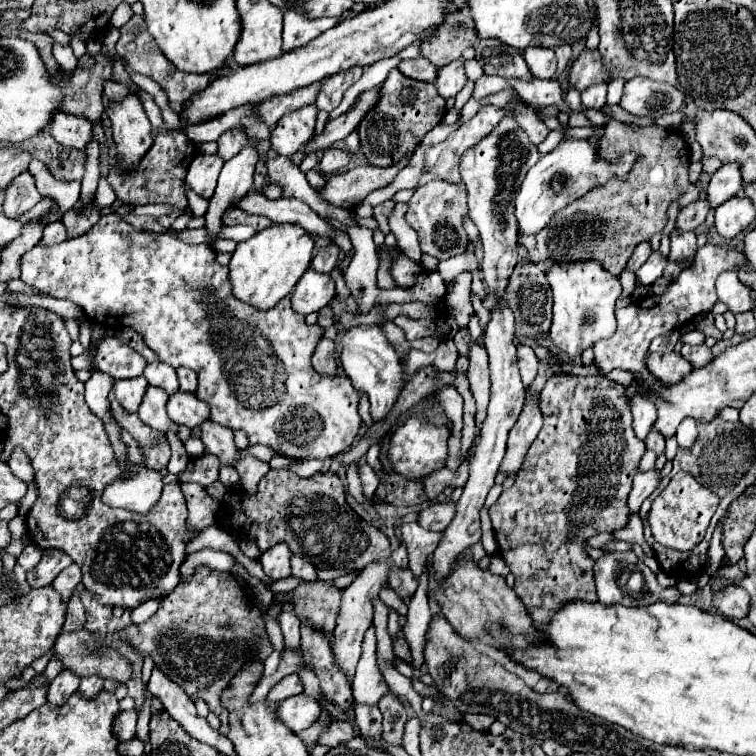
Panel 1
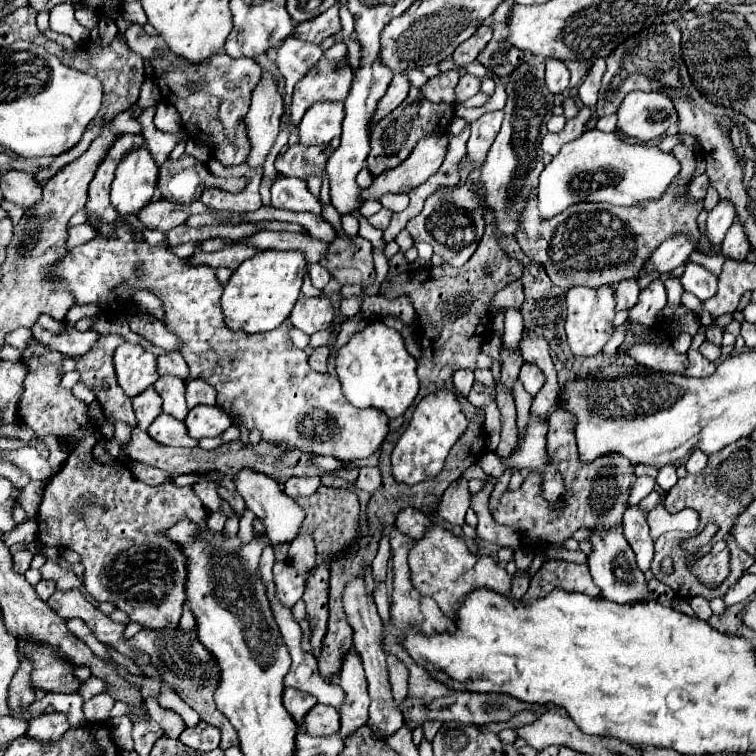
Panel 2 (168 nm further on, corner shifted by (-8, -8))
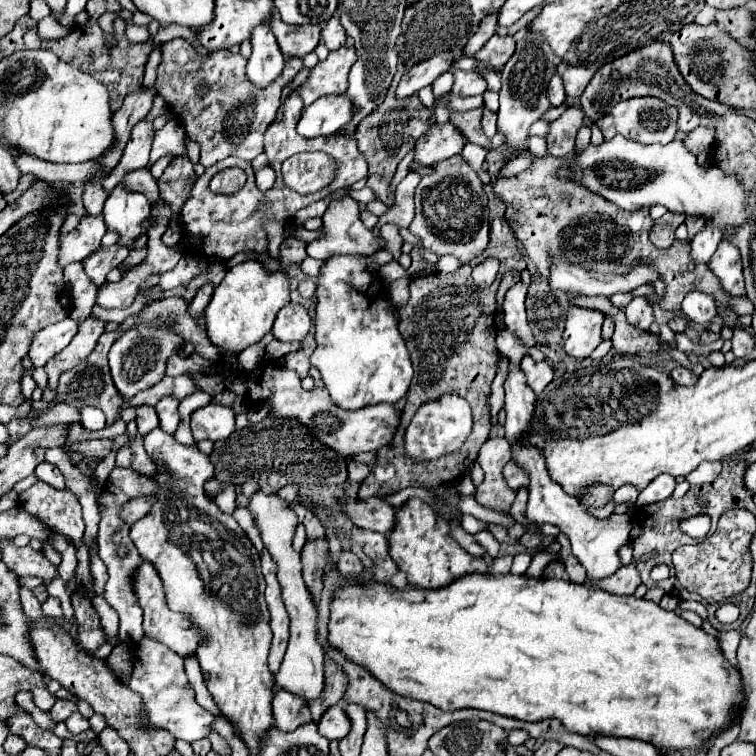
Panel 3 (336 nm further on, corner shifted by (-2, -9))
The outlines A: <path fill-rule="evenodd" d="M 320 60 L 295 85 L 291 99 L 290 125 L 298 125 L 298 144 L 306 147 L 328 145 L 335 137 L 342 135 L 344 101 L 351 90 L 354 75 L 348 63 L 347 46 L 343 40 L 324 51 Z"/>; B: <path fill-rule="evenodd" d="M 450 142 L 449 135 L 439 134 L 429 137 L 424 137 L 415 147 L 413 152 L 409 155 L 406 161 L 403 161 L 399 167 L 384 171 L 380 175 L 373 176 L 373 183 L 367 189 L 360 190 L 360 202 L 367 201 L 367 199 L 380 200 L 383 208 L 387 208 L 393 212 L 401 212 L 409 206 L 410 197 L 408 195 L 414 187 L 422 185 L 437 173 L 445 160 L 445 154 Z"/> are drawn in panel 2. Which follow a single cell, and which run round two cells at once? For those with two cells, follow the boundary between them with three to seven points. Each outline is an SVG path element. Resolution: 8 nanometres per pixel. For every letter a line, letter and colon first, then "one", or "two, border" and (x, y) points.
A: two, border (343, 102), (331, 101), (313, 104), (302, 115), (298, 125)
B: two, border (407, 194), (404, 192), (386, 192), (380, 200)

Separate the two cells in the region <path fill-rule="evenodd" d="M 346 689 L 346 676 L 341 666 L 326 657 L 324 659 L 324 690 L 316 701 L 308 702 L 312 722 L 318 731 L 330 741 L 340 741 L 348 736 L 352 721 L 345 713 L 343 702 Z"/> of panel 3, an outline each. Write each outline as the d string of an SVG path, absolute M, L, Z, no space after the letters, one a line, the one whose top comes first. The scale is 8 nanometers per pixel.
M326 657L324 659L324 690L316 701L308 702L312 722L315 725L319 723L323 714L326 714L327 709L332 709L337 703L343 702L345 689L346 676L342 673L341 666Z
M345 702L337 703L327 709L317 725L318 731L330 741L340 741L348 736L352 729L352 721L344 710Z

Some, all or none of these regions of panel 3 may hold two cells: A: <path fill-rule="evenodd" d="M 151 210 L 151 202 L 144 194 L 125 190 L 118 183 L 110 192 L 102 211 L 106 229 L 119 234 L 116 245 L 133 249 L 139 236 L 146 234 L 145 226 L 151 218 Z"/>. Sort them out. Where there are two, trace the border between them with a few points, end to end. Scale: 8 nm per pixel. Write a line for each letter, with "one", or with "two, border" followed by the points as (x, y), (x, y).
A: one

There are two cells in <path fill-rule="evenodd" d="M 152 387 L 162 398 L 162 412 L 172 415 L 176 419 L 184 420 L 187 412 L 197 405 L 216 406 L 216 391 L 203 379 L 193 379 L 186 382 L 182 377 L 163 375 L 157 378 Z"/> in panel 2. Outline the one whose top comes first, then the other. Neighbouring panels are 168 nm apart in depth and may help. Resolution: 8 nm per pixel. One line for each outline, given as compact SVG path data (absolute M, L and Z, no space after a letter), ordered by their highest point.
M163 375L157 378L152 387L162 398L162 412L184 420L190 411L186 402L186 380L182 377Z
M203 379L186 382L186 402L189 409L197 405L216 406L216 391Z

